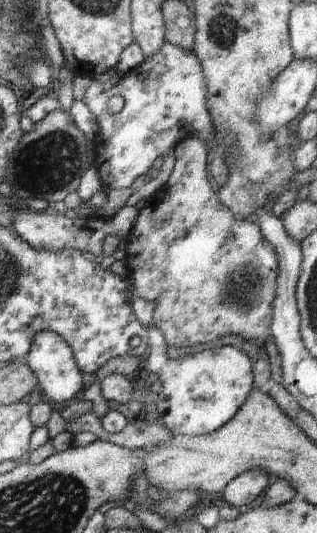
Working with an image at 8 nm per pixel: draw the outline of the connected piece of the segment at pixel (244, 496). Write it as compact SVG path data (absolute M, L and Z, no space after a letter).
M249 469L241 475L237 475L223 489L221 498L233 507L241 507L251 503L261 491L267 488L269 477L261 469Z

